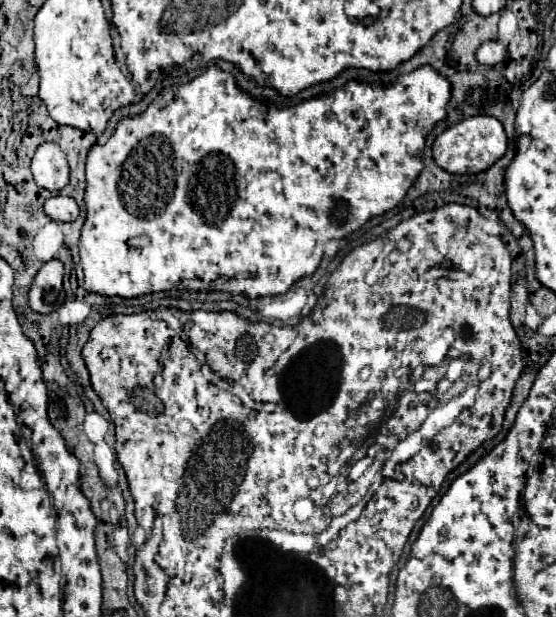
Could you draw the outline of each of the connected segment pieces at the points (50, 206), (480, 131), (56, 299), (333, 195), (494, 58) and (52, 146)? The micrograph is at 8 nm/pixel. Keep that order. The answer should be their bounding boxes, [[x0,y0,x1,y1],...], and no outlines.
[[45,197,79,221],[433,115,507,175],[29,261,64,313],[81,65,451,297],[475,41,507,67],[31,143,69,191]]

